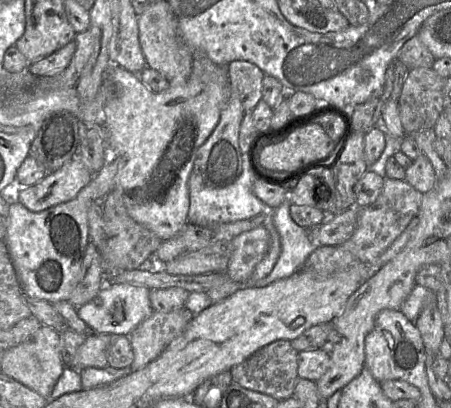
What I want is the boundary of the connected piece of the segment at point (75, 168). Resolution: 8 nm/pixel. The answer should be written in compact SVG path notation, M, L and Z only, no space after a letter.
M74 157L36 184L17 186L17 202L31 212L41 212L73 199L93 176L80 157Z

